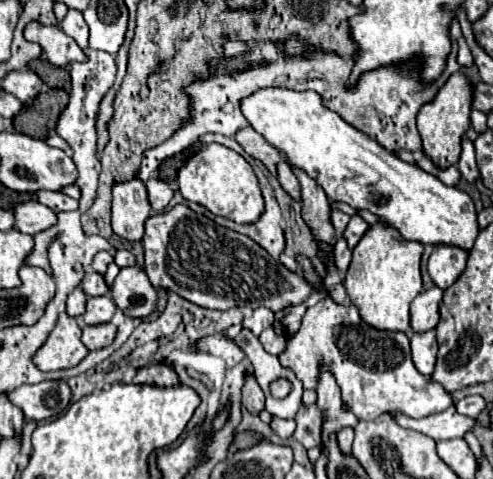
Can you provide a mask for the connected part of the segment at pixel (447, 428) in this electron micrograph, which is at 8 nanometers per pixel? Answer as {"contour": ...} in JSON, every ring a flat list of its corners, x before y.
{"contour":[[455,406,439,412,439,414,431,414,427,418,409,418,405,414,395,414,395,422,403,428,411,428,417,430,433,440,449,440,449,438,461,438,471,426,475,426,477,422,473,418,461,416]]}

